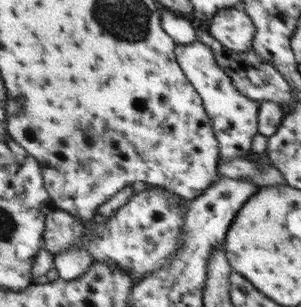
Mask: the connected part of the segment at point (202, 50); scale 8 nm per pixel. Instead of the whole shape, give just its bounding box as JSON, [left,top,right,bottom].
[180,41,259,161]

